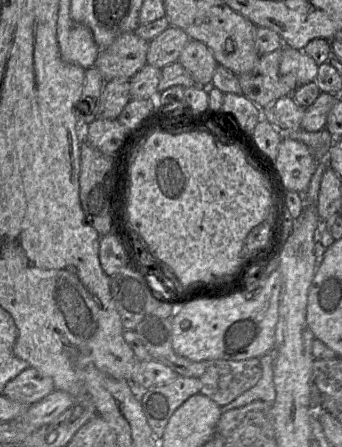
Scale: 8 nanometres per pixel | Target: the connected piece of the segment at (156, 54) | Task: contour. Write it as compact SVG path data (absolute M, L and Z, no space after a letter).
M169 26L164 32L149 41L147 64L162 69L178 62L189 36L180 28Z

